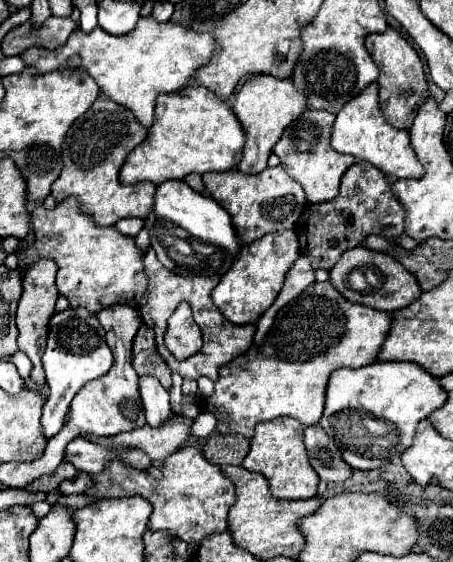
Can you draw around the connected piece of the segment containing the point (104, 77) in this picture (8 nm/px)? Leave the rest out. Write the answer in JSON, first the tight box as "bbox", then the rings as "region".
{"bbox":[20,16,214,128],"region":[[[146,16],[140,18],[136,28],[128,34],[112,36],[104,32],[100,26],[84,34],[80,28],[76,28],[62,48],[56,50],[28,48],[20,58],[24,60],[26,68],[34,66],[38,74],[46,74],[56,68],[84,70],[88,76],[92,76],[98,82],[102,94],[106,94],[112,102],[118,102],[126,110],[132,110],[132,114],[136,114],[136,120],[142,126],[150,128],[154,120],[156,98],[160,94],[188,86],[192,74],[200,66],[208,64],[214,52],[212,48],[214,48],[214,40],[210,34],[198,34],[192,32],[190,28],[172,22],[158,24],[154,18]]]}

